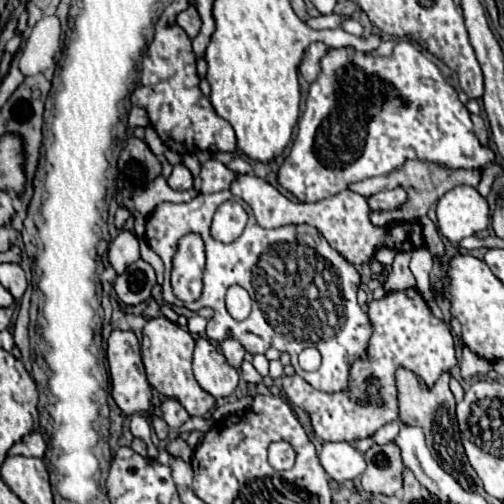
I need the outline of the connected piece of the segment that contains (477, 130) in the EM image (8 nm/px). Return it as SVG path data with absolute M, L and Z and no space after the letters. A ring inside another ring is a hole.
M471 114L471 121L474 125L474 133L477 136L477 139L483 143L483 145L488 144L488 130L485 126L485 123L480 115Z

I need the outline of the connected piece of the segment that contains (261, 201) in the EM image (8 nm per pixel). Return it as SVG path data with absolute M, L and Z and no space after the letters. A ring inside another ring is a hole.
M239 173L235 175L229 191L235 197L241 197L245 203L249 203L253 207L253 213L259 225L267 229L273 229L279 225L297 225L297 223L309 223L317 227L323 233L323 237L329 241L329 245L337 249L353 265L369 261L369 257L375 253L379 245L389 245L389 247L395 247L397 251L403 251L403 249L415 249L417 245L423 243L419 223L373 227L369 221L369 213L367 213L367 199L349 189L343 193L337 193L335 197L317 201L317 203L291 203L285 195L277 191L277 187L273 187L265 179L257 175L249 175L249 173Z

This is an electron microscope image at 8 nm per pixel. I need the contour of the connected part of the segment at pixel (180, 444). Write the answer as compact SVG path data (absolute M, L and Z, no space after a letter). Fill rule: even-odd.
M177 437L175 441L171 441L169 445L167 445L167 453L171 453L171 455L175 455L175 457L181 457L183 461L189 461L191 459L191 449L189 449L189 445L181 439L181 437Z

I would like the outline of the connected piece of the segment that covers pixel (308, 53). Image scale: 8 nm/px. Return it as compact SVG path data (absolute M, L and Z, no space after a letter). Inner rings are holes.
M311 43L305 49L301 65L299 65L299 73L307 83L315 81L315 77L319 75L319 59L323 57L323 53L327 53L327 45L323 43Z

